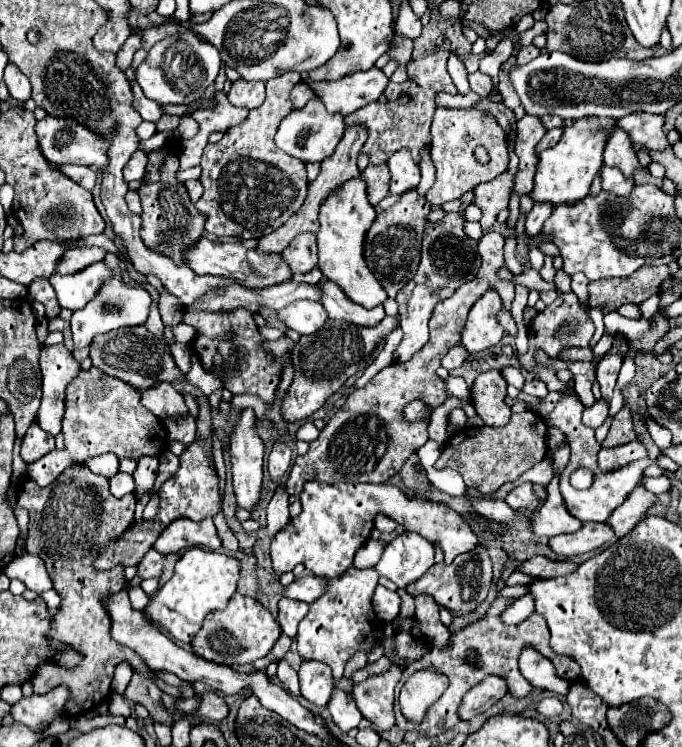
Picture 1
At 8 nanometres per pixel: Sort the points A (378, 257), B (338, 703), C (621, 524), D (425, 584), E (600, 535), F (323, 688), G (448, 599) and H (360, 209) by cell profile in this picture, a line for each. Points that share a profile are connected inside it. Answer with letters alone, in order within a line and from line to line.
A
B
C
D G
E
F
H

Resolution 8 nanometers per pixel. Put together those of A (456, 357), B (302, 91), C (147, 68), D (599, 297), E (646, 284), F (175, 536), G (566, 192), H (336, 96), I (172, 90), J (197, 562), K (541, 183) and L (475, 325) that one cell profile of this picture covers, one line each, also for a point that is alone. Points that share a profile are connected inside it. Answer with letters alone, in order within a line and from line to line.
A
B
C I
D E
F
G K
H
J
L

